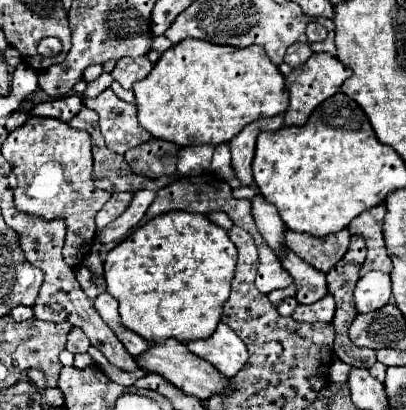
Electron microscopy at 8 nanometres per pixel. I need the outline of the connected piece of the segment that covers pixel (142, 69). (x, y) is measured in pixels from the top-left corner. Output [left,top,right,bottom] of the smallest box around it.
[112,57,152,89]

